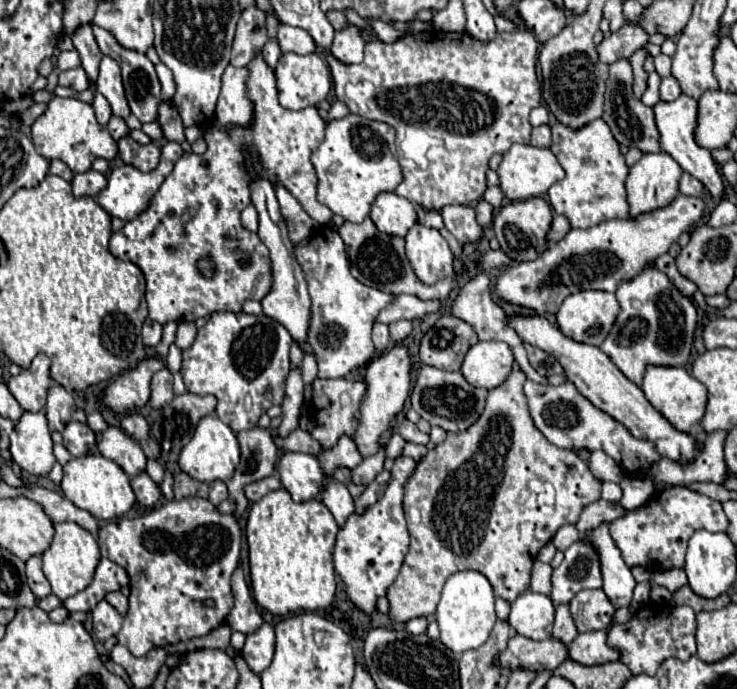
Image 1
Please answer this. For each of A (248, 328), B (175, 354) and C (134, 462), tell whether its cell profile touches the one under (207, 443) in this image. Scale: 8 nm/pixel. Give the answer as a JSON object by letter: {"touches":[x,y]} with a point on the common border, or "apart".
{"A":{"touches":[225,423]},"B":"apart","C":"apart"}

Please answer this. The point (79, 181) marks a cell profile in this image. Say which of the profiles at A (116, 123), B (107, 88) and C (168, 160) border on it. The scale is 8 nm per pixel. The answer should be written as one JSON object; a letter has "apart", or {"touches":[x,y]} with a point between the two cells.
{"A":"apart","B":"apart","C":{"touches":[103,187]}}

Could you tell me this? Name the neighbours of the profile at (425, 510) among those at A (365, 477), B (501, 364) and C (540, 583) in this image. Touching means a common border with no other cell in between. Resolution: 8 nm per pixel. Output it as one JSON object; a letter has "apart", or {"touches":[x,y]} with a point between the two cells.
{"A":"apart","B":{"touches":[501,383]},"C":{"touches":[530,573]}}

